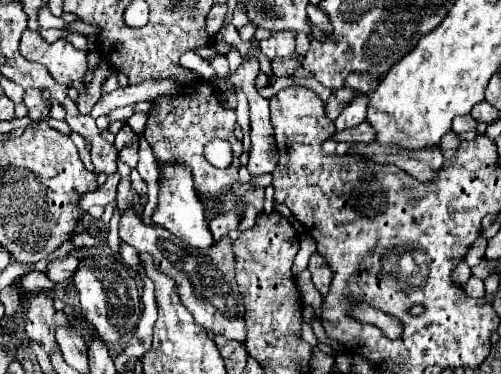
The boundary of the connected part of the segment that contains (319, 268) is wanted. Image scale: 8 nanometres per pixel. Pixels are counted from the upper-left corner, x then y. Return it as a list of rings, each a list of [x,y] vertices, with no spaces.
[[[312,253],[308,271],[312,273],[312,281],[314,281],[314,285],[318,287],[318,291],[322,293],[322,297],[326,297],[328,287],[330,287],[330,281],[332,281],[332,271],[330,271],[328,261],[324,259],[324,255]]]

